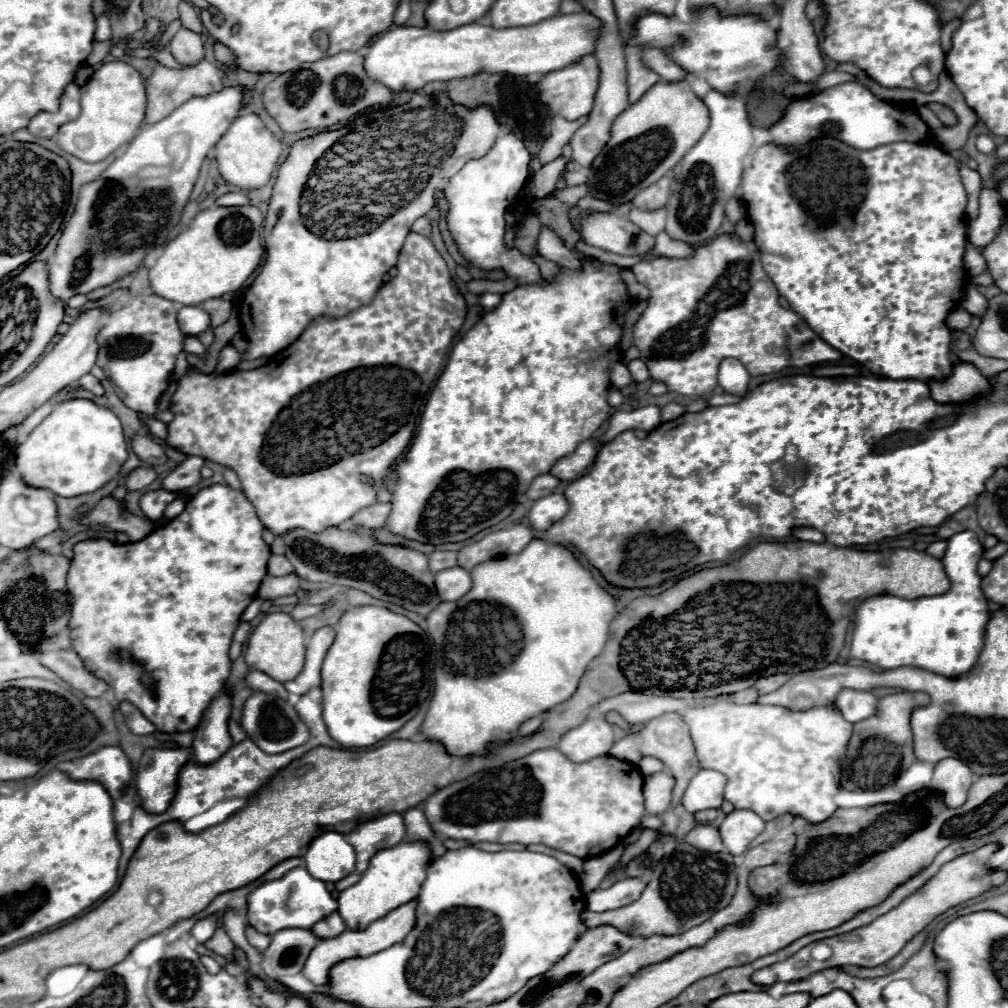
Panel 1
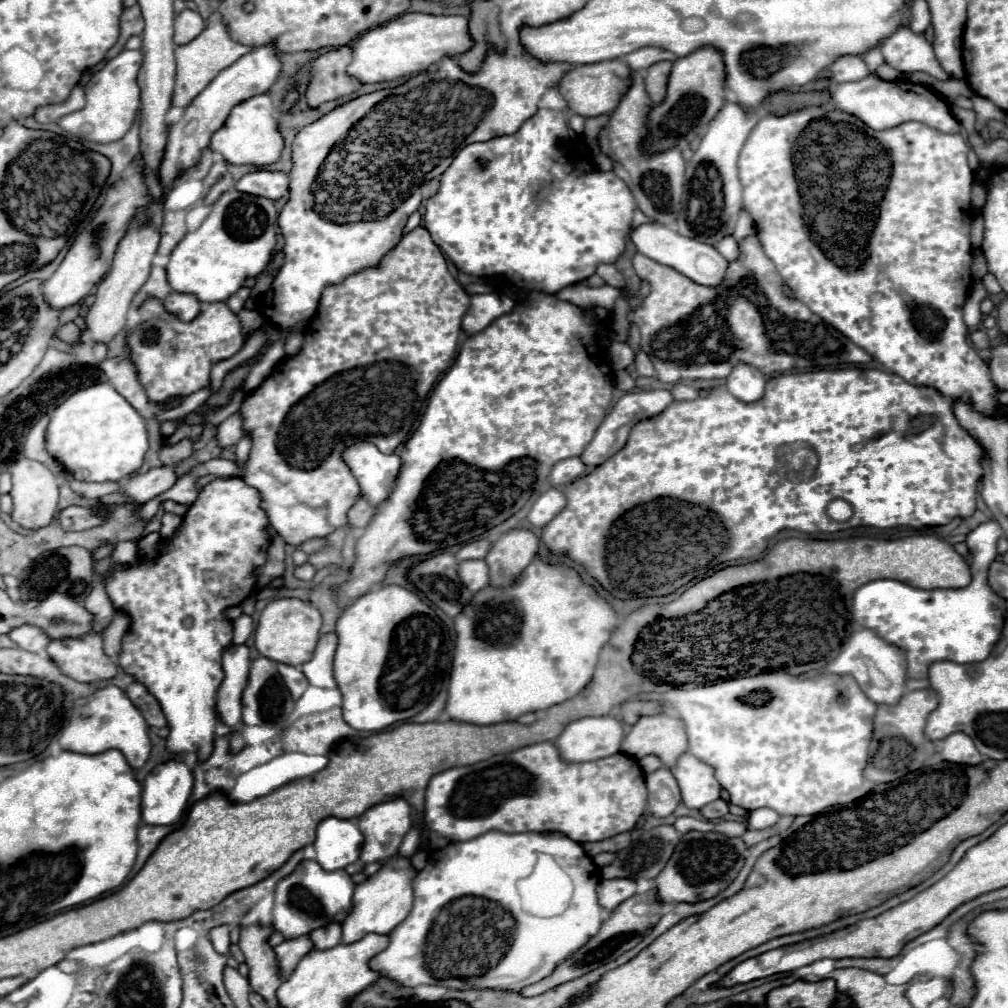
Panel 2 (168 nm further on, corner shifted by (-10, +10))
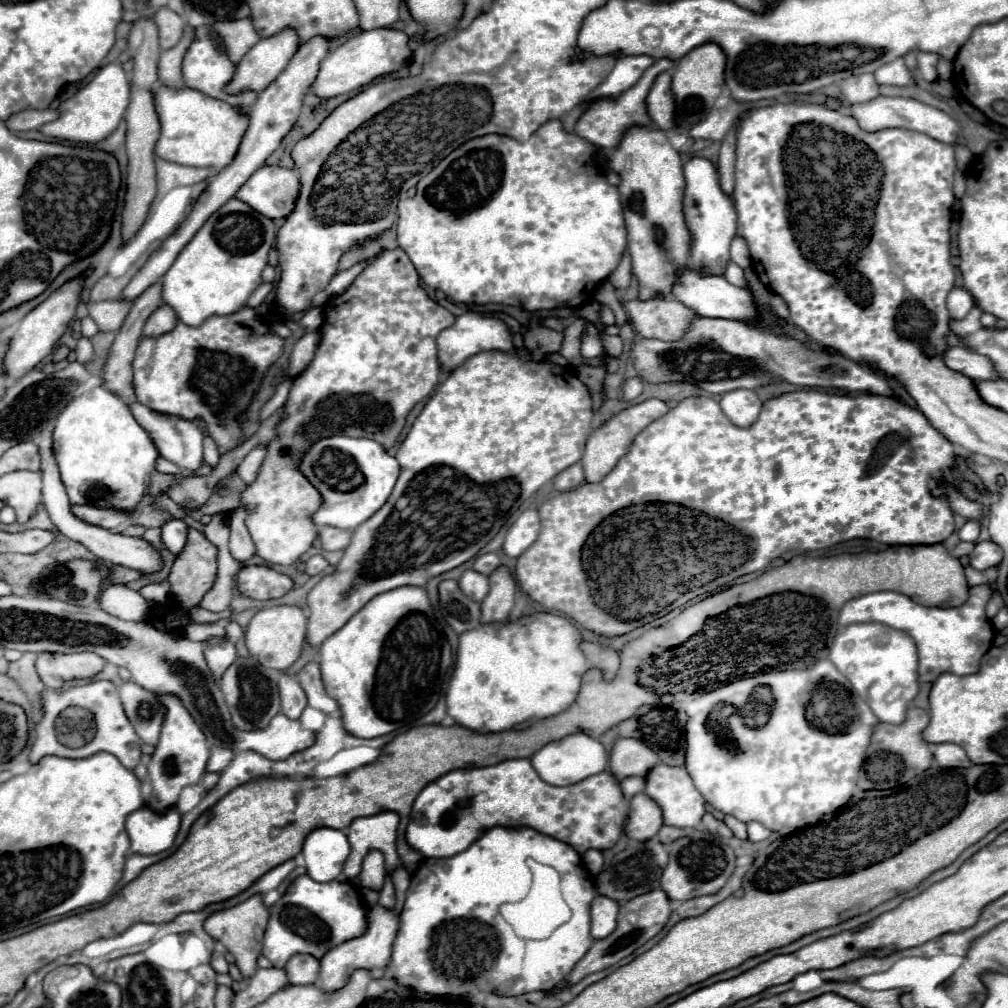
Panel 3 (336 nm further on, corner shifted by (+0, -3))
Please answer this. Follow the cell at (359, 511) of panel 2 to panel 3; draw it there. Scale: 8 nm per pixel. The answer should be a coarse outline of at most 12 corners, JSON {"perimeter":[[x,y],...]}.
{"perimeter":[[320,527],[324,551],[346,549],[350,533],[336,527]]}

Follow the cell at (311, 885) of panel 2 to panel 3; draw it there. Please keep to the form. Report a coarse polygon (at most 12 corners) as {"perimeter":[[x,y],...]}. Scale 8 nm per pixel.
{"perimeter":[[350,881],[290,883],[270,907],[262,955],[282,969],[364,935]]}

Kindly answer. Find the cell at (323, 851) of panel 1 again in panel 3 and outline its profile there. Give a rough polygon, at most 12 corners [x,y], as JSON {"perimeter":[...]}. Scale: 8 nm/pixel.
{"perimeter":[[314,829],[302,849],[308,875],[320,883],[342,873],[346,833]]}

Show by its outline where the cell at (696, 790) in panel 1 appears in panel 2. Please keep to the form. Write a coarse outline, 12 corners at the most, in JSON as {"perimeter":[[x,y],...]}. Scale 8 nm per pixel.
{"perimeter":[[692,754],[672,768],[682,802],[702,808],[720,798],[714,768]]}

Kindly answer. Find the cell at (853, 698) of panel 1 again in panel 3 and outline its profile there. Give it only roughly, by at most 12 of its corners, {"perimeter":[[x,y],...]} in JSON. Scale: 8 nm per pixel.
{"perimeter":[[852,623],[830,661],[884,723],[920,691],[918,649],[884,623]]}

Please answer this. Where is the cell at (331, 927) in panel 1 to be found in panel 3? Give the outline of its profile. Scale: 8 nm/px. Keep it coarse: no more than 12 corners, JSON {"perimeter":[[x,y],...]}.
{"perimeter":[[296,955],[284,965],[286,985],[312,985],[320,961]]}

